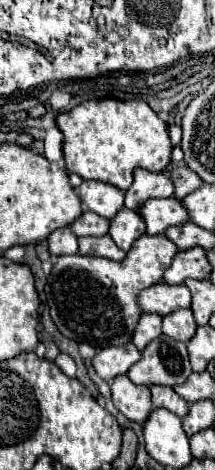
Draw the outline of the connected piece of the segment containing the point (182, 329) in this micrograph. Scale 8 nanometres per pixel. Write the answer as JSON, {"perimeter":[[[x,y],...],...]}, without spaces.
{"perimeter":[[[173,310],[173,314],[163,316],[163,334],[181,342],[193,338],[197,324],[193,320],[191,310]]]}

